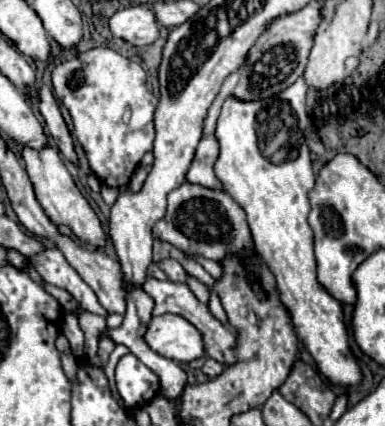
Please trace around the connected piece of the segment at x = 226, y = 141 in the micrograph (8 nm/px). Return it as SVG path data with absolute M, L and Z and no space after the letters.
M299 78L295 84L291 84L281 94L269 100L245 102L245 100L237 100L235 96L225 98L215 126L215 138L219 142L215 176L223 184L223 190L245 210L253 234L255 250L265 262L265 266L271 270L271 274L275 276L275 292L281 304L287 308L299 340L315 358L321 374L325 374L329 382L337 386L355 386L361 382L361 370L347 346L347 328L343 322L341 304L333 296L329 296L323 290L323 286L317 282L317 266L313 256L313 230L307 224L307 216L311 208L307 192L315 184L315 174L311 170L309 148L303 138L303 120L307 120L305 94L307 94L307 84L303 78Z

